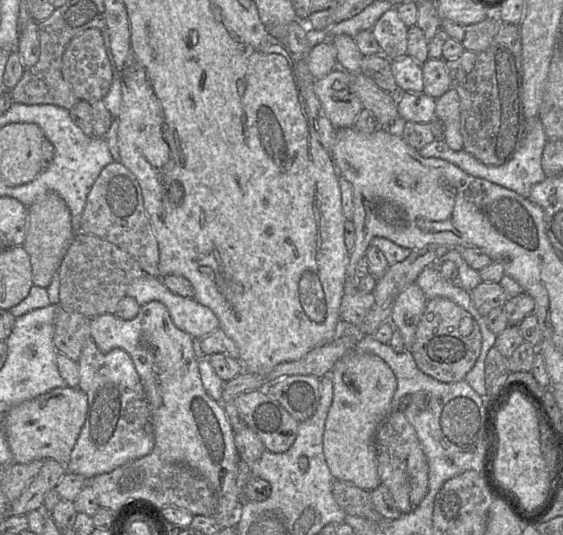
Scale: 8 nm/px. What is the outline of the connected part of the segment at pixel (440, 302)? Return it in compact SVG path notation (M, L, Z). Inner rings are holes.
M436 297L426 303L410 351L423 373L438 381L450 383L465 379L476 363L481 347L482 335L474 317L453 301Z

